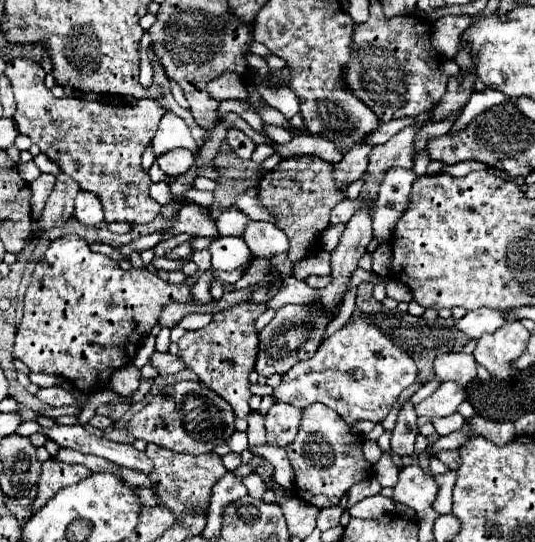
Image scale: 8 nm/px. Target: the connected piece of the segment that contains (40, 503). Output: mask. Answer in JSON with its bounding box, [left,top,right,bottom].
[29,458,91,512]

